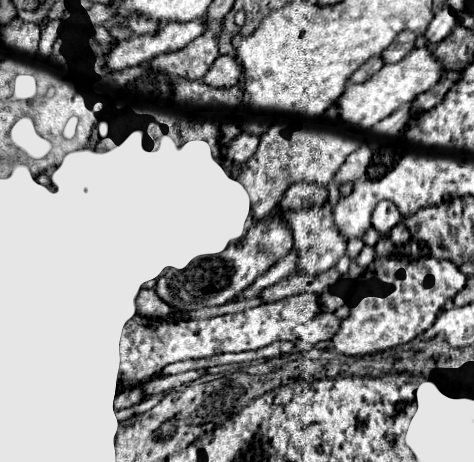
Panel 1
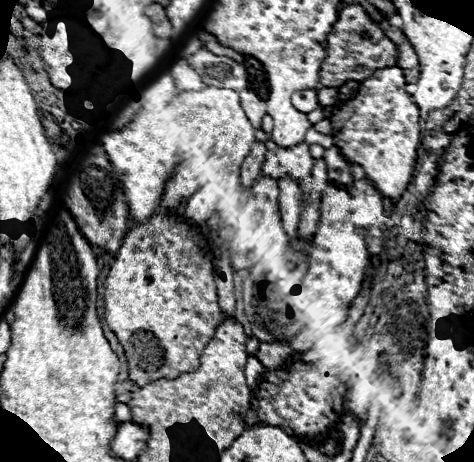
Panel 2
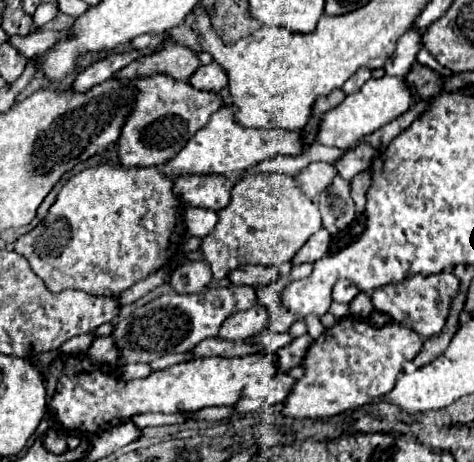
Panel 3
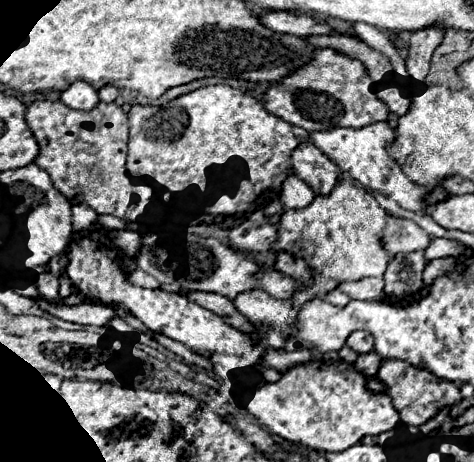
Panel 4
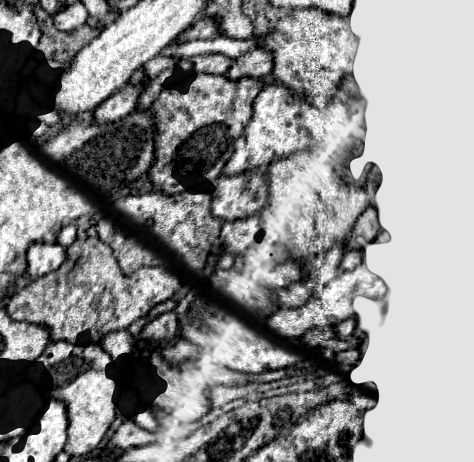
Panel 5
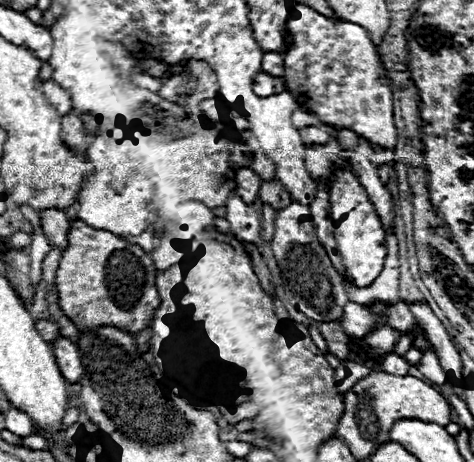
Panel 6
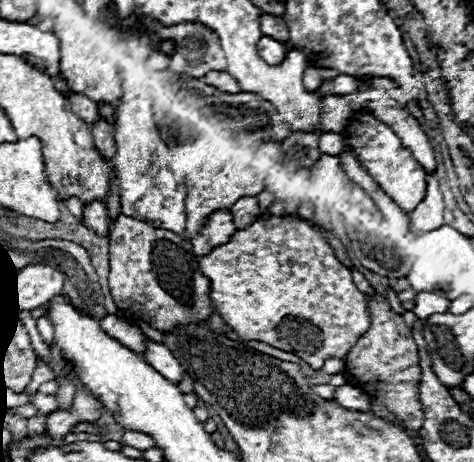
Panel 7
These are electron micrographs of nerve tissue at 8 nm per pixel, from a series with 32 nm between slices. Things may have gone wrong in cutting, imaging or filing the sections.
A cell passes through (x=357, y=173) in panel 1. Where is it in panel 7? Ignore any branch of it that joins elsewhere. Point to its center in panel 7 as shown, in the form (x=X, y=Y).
(x=224, y=80)

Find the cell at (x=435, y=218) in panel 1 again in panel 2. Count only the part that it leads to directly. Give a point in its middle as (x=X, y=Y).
(x=358, y=47)

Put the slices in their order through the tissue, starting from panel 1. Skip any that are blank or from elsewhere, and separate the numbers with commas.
1, 2, 3, 4, 5, 6, 7

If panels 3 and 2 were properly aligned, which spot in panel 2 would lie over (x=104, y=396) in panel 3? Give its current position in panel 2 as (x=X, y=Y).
(x=310, y=380)

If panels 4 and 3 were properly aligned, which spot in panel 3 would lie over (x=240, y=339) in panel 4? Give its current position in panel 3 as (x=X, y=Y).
(x=248, y=362)

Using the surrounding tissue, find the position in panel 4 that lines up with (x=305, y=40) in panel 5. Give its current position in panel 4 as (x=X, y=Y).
(x=447, y=120)

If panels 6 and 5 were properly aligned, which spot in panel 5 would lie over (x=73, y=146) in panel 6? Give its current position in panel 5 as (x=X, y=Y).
(x=337, y=82)

